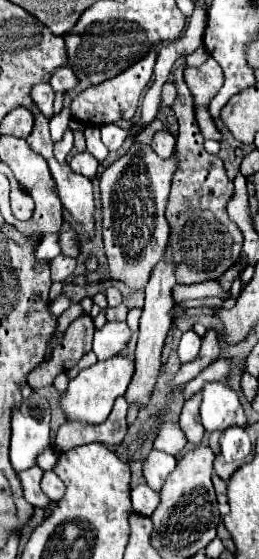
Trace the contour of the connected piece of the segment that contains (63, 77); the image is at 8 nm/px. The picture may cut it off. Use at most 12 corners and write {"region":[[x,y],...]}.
{"region":[[71,68],[57,70],[51,78],[55,92],[53,114],[63,108],[63,96],[79,84]]}

